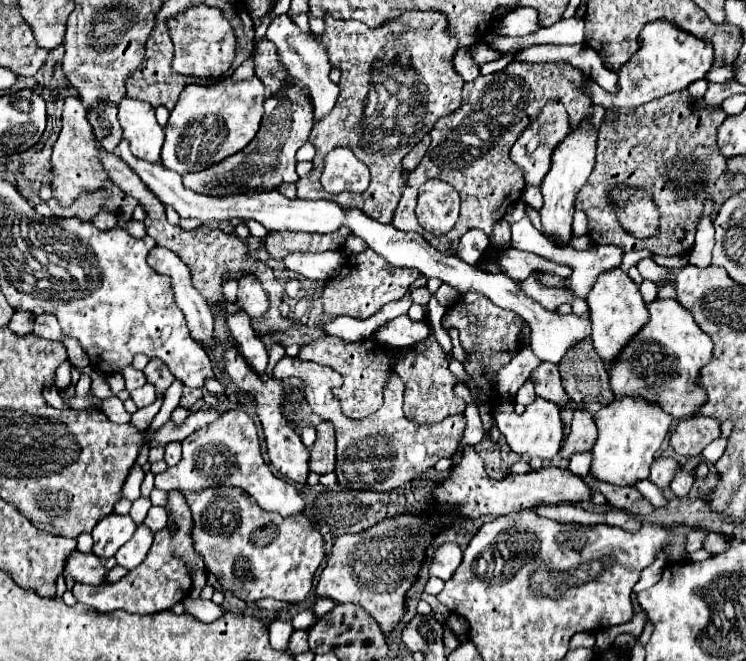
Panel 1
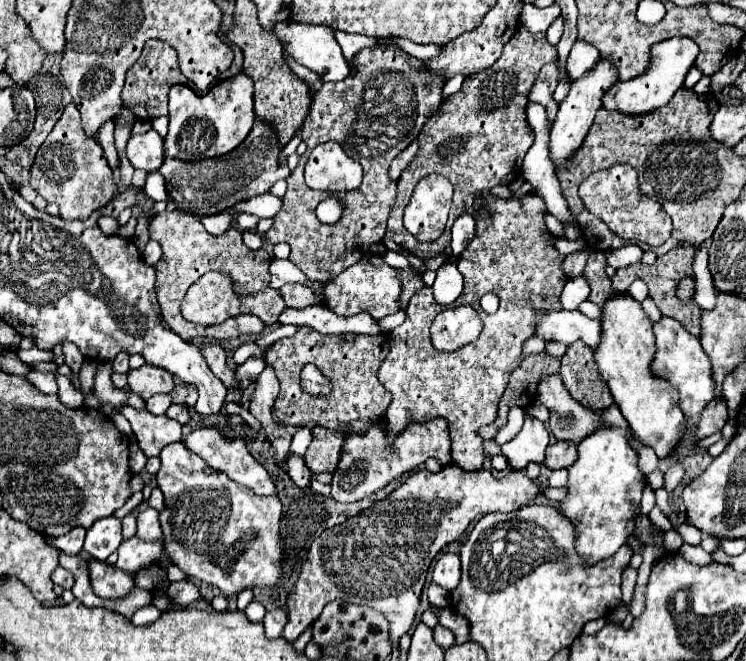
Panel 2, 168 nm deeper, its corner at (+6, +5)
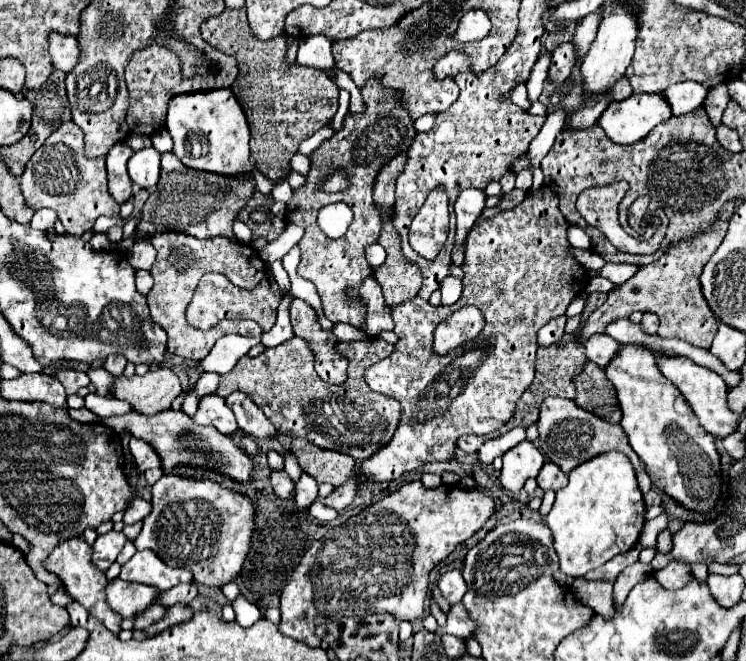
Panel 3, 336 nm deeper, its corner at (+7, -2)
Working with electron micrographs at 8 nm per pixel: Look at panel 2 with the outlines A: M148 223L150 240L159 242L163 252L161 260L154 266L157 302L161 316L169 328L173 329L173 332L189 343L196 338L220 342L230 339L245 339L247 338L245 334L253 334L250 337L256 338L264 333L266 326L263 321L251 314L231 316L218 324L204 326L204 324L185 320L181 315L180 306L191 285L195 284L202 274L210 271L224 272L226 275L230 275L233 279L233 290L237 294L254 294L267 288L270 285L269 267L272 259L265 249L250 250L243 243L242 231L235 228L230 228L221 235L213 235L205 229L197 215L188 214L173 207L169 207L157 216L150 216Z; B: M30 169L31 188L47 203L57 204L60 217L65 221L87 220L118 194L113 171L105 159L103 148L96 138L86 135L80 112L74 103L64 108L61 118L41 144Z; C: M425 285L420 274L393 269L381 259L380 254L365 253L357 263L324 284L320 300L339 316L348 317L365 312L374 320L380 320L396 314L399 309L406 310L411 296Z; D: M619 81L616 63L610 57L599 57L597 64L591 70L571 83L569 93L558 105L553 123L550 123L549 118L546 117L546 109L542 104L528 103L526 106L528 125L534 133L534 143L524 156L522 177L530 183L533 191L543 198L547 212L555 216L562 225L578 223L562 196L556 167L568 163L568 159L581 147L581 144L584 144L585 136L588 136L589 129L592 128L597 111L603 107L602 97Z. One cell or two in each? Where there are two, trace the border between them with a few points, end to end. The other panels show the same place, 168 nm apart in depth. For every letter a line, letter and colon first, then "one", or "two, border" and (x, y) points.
A: one
B: one
C: two, border (398, 269), (397, 276), (399, 278), (400, 293), (397, 301), (400, 308)
D: two, border (552, 123), (549, 131), (548, 147), (549, 157), (555, 167)

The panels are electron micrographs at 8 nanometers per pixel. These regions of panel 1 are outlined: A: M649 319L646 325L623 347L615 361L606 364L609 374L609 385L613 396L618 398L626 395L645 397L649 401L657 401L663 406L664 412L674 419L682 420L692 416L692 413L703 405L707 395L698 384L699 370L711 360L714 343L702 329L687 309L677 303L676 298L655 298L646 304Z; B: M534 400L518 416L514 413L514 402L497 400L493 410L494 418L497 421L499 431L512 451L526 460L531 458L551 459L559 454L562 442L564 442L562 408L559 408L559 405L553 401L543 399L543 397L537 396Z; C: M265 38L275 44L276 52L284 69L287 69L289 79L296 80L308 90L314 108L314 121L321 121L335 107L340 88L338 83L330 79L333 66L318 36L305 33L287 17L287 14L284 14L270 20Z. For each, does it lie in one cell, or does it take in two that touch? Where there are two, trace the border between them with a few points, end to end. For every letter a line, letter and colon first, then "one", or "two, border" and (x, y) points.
A: one
B: one
C: one

